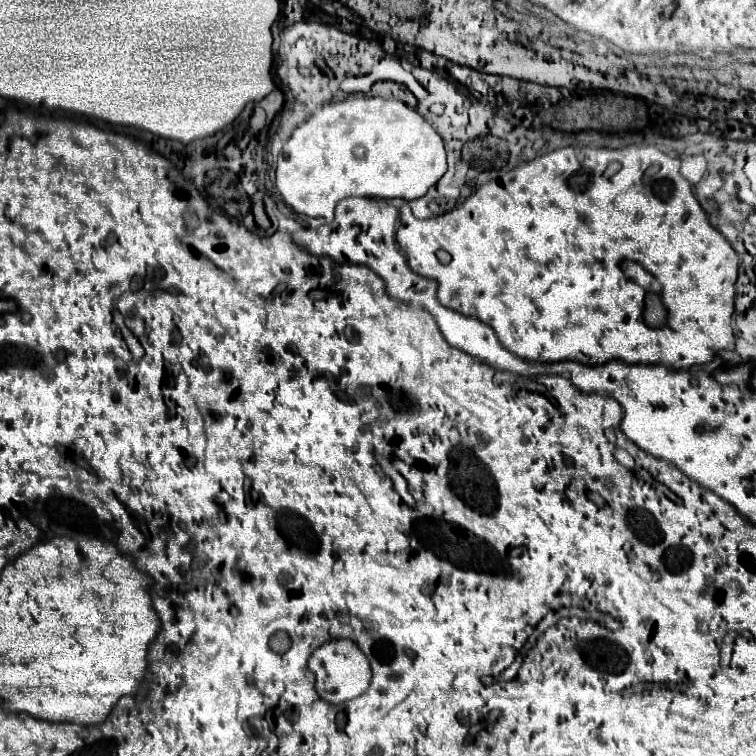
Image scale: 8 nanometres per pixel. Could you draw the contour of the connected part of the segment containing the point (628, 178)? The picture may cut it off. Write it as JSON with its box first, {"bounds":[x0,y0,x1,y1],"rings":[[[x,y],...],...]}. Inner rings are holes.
{"bounds":[396,146,738,370],"rings":[[[568,146],[558,148],[554,152],[542,154],[540,158],[534,158],[532,162],[524,162],[510,172],[502,174],[500,178],[486,182],[480,186],[472,198],[464,200],[462,206],[456,206],[454,210],[434,216],[428,220],[420,220],[412,214],[410,206],[404,204],[400,208],[400,226],[396,230],[396,244],[404,252],[410,268],[420,274],[434,278],[438,282],[438,300],[472,318],[478,318],[480,322],[494,328],[500,344],[508,348],[518,358],[530,360],[530,362],[562,362],[572,360],[580,364],[602,364],[608,360],[624,360],[630,364],[642,362],[642,364],[662,364],[672,370],[706,364],[712,360],[712,356],[718,350],[730,350],[736,344],[736,336],[732,330],[732,314],[734,314],[734,294],[736,294],[736,276],[738,276],[738,256],[728,244],[728,240],[708,222],[706,212],[694,198],[690,190],[690,182],[680,176],[680,160],[672,158],[664,152],[660,152],[656,146],[626,146],[626,148],[590,148],[590,146]],[[444,248],[452,254],[450,264],[440,264],[436,258],[436,250]],[[646,294],[660,294],[662,304],[668,312],[666,324],[660,328],[650,328],[644,322],[644,298]],[[624,330],[628,330],[632,344],[638,346],[624,346]]]}

